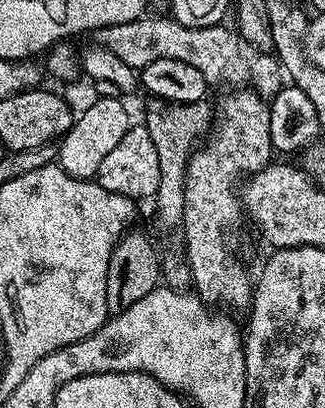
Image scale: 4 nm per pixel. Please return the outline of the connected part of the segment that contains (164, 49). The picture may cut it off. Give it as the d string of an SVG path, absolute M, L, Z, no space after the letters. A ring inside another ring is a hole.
M147 18L116 24L110 28L100 29L100 43L111 50L118 58L123 58L127 66L140 70L147 62L155 58L179 58L179 62L188 62L195 66L199 74L210 86L225 84L228 80L242 80L260 96L271 98L283 87L283 69L276 55L260 52L251 42L242 40L232 27L225 28L224 23L207 26L209 32L189 32L191 26L183 26L175 19L157 18L151 24Z

